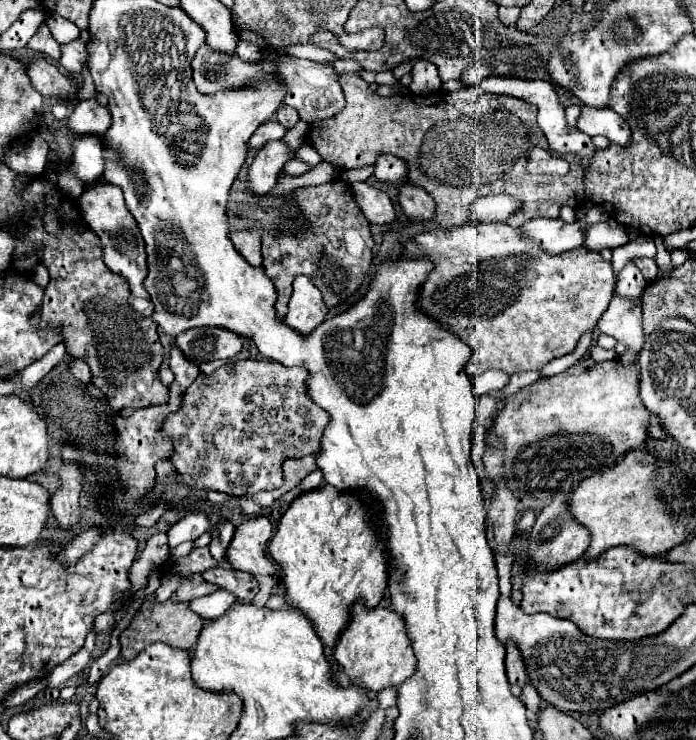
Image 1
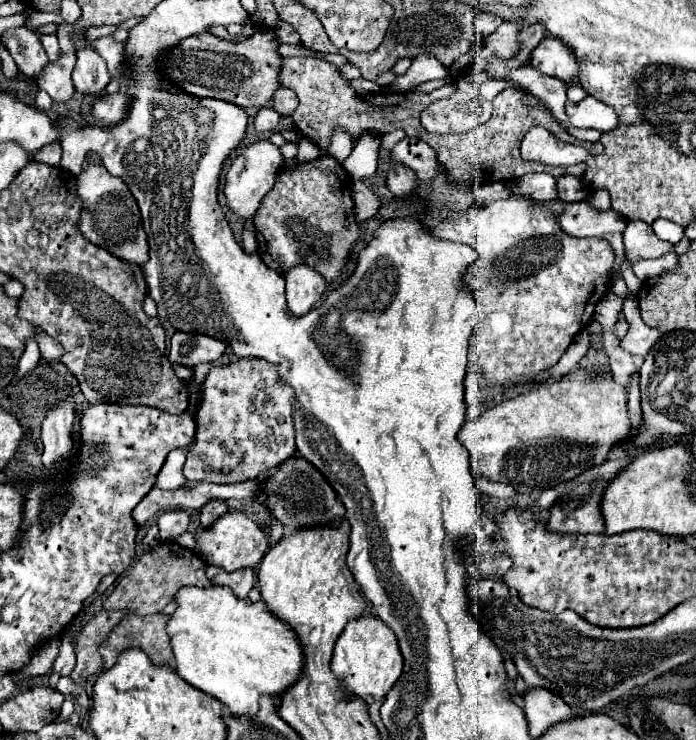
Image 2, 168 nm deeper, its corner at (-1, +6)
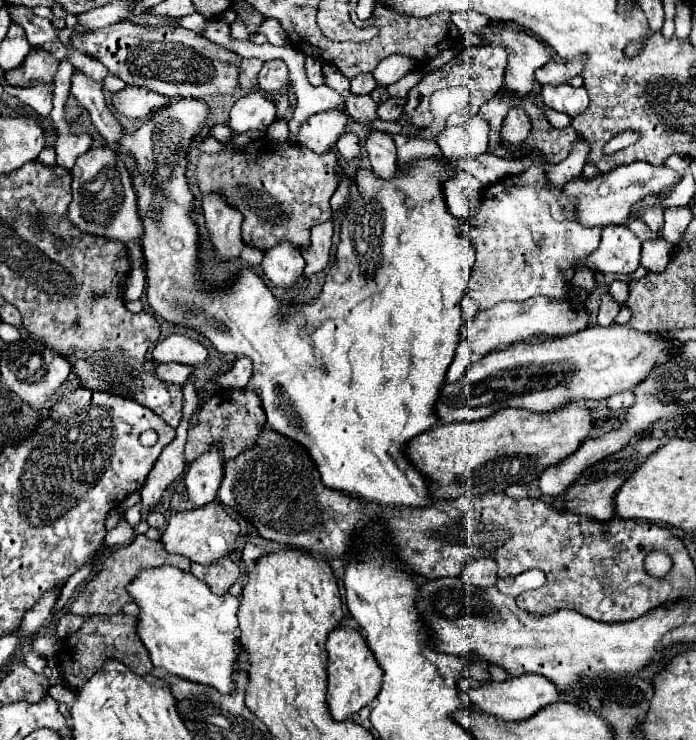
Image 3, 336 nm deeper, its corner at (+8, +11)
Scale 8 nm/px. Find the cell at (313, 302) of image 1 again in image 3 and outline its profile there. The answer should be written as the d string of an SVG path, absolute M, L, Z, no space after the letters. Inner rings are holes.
M282 242L270 248L264 254L264 260L260 266L262 266L264 276L276 288L294 288L304 278L302 252L288 242Z

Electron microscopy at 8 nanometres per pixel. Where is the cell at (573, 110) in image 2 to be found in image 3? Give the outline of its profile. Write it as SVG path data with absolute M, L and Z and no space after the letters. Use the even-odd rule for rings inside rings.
M570 84L542 86L544 104L556 112L564 112L570 118L582 114L588 108L586 88L572 88Z

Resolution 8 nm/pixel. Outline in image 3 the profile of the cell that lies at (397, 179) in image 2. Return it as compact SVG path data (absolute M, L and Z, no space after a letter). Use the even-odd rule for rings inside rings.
M370 132L364 146L372 164L372 172L384 180L394 178L398 172L398 156L390 136L386 132Z

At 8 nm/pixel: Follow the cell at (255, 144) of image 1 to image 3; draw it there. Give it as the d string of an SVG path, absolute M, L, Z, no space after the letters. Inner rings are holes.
M260 92L240 98L230 110L230 126L234 132L266 128L276 120L276 106Z

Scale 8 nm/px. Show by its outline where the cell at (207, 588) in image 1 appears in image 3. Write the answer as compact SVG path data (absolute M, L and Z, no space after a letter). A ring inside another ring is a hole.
M138 534L130 546L122 546L116 552L112 552L106 560L102 560L98 574L90 582L86 582L84 588L80 588L80 594L70 604L70 612L80 614L80 616L118 614L118 612L122 612L122 608L126 604L134 602L134 600L130 600L130 594L126 592L130 580L134 580L138 576L138 572L142 572L142 570L160 568L164 564L176 566L182 572L190 572L190 560L186 560L186 558L182 558L178 554L170 554L170 552L166 552L162 548L162 544L158 540L150 540L146 534Z

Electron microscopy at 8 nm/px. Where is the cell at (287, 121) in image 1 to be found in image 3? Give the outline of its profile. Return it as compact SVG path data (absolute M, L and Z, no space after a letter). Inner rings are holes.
M270 60L258 74L258 86L262 92L272 94L288 84L288 66L284 60Z

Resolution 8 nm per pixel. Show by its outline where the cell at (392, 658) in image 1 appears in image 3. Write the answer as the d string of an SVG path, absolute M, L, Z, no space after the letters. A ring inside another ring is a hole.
M334 628L326 640L328 650L328 710L334 716L334 720L346 720L360 708L368 706L382 688L382 668L378 668L374 660L374 652L370 652L370 646L366 644L366 638L354 630L354 628Z

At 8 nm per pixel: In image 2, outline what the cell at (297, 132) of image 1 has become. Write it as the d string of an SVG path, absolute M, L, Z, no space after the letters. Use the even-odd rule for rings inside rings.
M247 221L247 225L243 227L243 249L247 253L255 253L257 251L257 239L255 239L253 221Z

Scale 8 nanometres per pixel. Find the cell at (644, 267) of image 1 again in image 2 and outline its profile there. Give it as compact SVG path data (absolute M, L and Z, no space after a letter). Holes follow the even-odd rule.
M629 221L627 229L623 233L623 241L625 241L627 257L657 259L663 253L669 253L673 249L673 245L667 243L667 241L661 241L653 233L653 227L645 221Z

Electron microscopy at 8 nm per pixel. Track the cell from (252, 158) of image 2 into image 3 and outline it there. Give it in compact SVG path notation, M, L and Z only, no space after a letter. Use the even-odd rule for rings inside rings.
M220 192L206 194L202 200L206 226L210 232L210 240L216 248L216 252L222 258L236 258L240 256L242 248L246 246L242 242L242 212L234 210L232 204L228 204L226 196Z

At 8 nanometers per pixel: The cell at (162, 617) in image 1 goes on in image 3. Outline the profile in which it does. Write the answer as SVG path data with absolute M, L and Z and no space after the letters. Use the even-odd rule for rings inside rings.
M128 614L86 618L84 626L76 634L66 638L58 652L58 662L60 662L66 684L74 690L80 690L84 686L84 682L88 682L88 678L92 678L92 674L96 670L100 670L102 662L108 658L122 660L132 672L136 672L140 676L150 674L154 666L150 664L150 654L146 652L146 646L142 644L142 640L138 640L136 626L138 626L138 620Z

